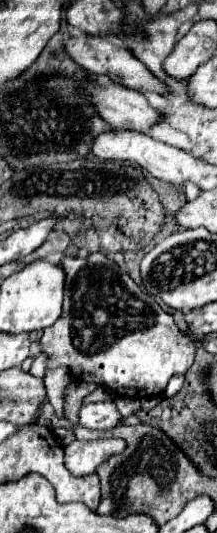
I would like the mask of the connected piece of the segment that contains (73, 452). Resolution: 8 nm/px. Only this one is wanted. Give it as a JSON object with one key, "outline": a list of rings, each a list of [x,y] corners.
{"outline":[[[73,441],[65,447],[65,465],[75,475],[91,475],[109,457],[123,453],[125,447],[119,441]]]}

